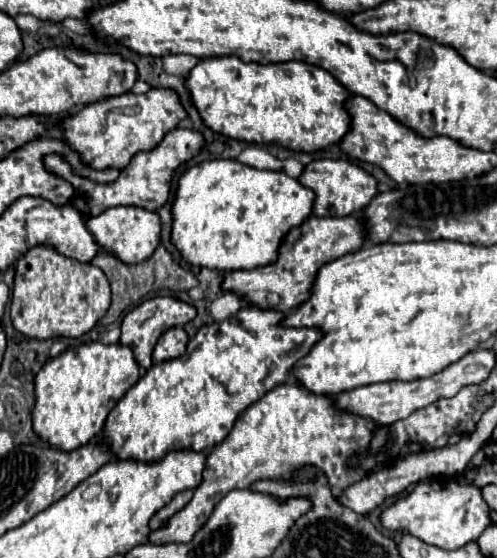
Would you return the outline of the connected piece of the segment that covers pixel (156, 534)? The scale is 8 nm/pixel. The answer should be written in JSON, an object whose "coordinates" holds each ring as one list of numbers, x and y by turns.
{"coordinates":[[295,382,279,384,257,404,251,404,245,412,241,412,229,436,207,454,203,480,193,490,189,504,185,504,181,512,175,512,161,528,153,530,149,534,149,542,189,542,227,492,235,488,249,488,249,484,263,478,289,478,297,468,307,464,319,466,327,474,333,496,337,498,347,486,365,478,367,472,377,470,383,464,383,452,379,452,365,458,355,470,347,466,349,456,367,450,375,428,377,424,369,418,337,410,329,396,317,396]]}

